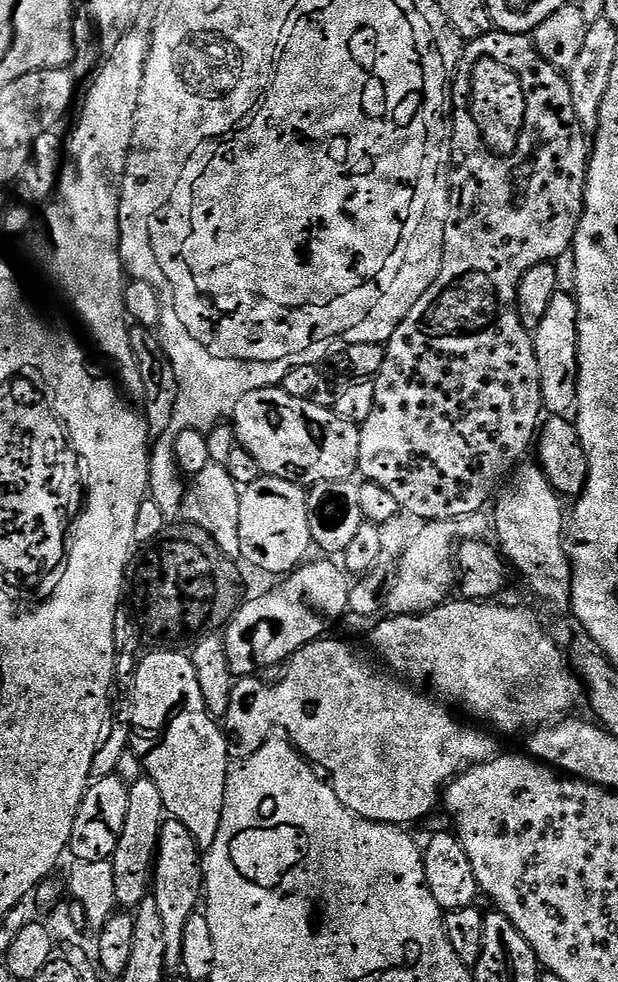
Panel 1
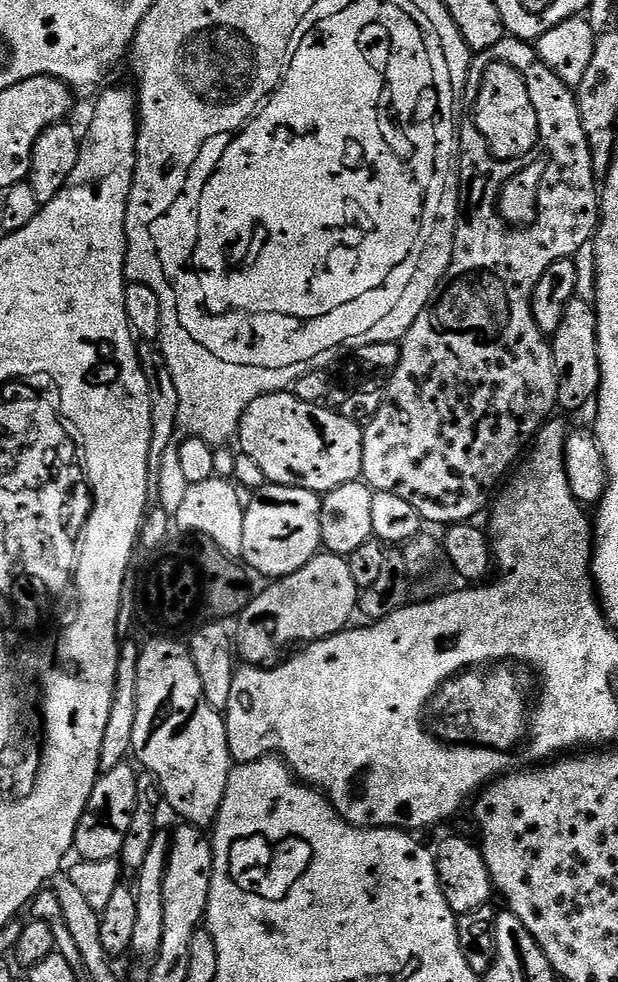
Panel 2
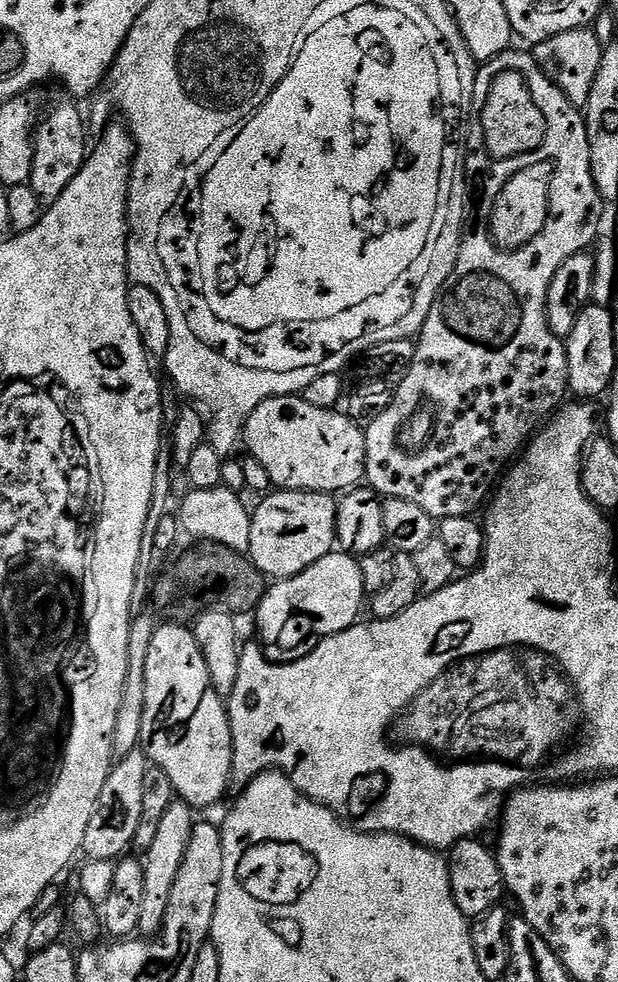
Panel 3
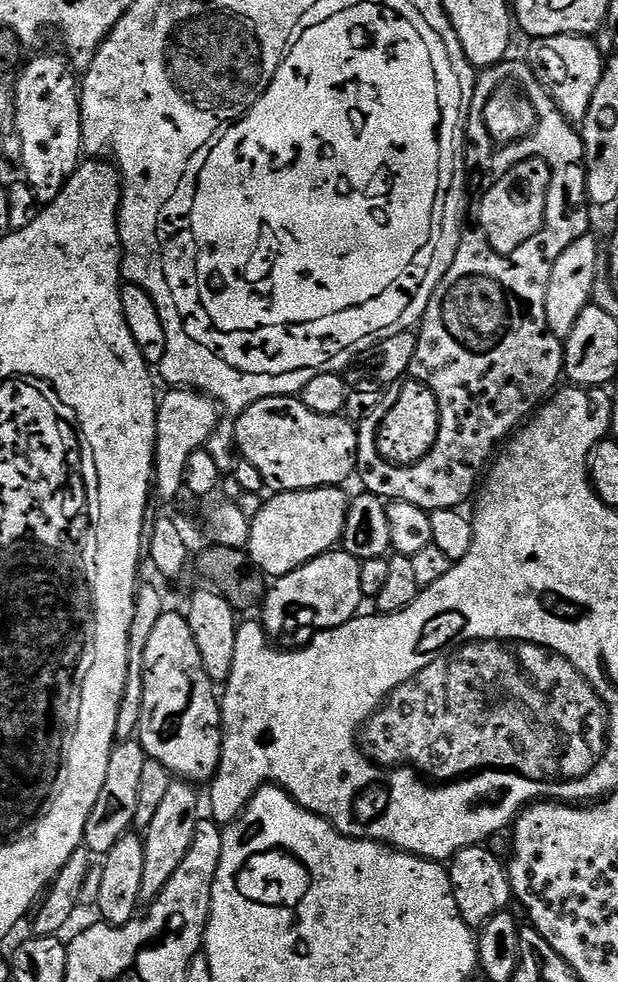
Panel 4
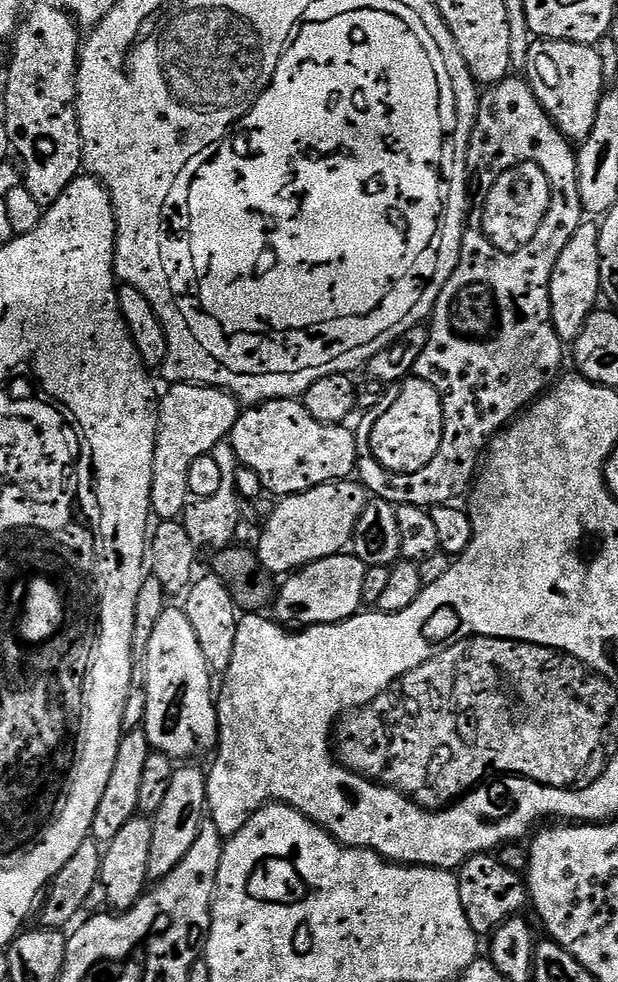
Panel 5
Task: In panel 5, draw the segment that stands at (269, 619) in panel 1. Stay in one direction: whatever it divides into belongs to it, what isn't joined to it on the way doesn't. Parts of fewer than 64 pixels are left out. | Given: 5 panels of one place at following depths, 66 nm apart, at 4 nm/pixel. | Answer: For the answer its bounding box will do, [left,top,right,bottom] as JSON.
[274,554,365,630]

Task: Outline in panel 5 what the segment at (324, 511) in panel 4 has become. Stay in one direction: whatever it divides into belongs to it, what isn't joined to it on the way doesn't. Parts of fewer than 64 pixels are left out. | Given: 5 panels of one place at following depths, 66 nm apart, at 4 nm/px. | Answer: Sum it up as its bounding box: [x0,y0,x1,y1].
[258,478,370,574]

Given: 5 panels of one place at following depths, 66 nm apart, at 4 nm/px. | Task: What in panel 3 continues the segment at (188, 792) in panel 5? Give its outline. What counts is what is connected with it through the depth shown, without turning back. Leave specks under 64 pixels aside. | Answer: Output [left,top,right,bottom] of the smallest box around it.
[139,802,194,934]

